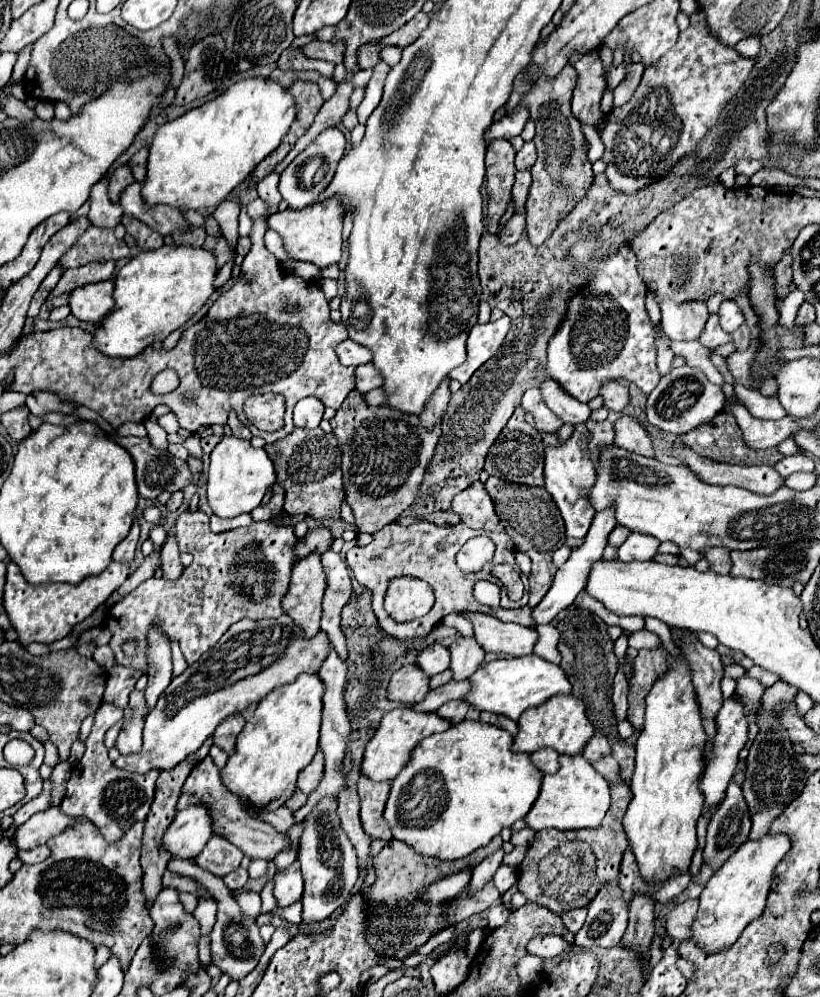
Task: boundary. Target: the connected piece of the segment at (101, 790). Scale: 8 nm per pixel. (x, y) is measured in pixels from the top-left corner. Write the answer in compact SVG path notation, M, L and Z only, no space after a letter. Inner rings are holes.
M101 705L95 713L95 723L91 735L85 743L83 757L73 765L71 777L67 781L67 793L61 803L61 809L67 815L85 815L97 827L101 823L101 833L107 841L117 841L135 821L143 821L151 809L151 797L155 791L155 781L159 777L159 769L151 769L147 773L131 773L117 769L109 759L108 748L104 745L106 732L123 719L123 709L115 709L113 705Z

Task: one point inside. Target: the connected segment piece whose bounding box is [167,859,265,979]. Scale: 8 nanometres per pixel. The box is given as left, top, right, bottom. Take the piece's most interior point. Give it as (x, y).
(232, 937)

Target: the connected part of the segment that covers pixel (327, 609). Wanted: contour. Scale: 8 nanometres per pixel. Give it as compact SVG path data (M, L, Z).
M333 549L325 551L321 555L321 561L327 573L327 591L323 597L321 629L329 633L337 655L343 661L347 661L347 645L345 645L345 635L339 629L339 621L341 621L341 609L351 595L351 575L347 571L347 563Z

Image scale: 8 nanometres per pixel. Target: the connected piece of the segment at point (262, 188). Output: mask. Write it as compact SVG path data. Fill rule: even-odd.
M271 173L265 179L261 179L259 185L257 185L259 197L263 201L267 201L267 205L269 205L269 213L275 213L277 211L277 205L281 201L279 191L277 191L277 183L279 183L279 175L277 173Z

